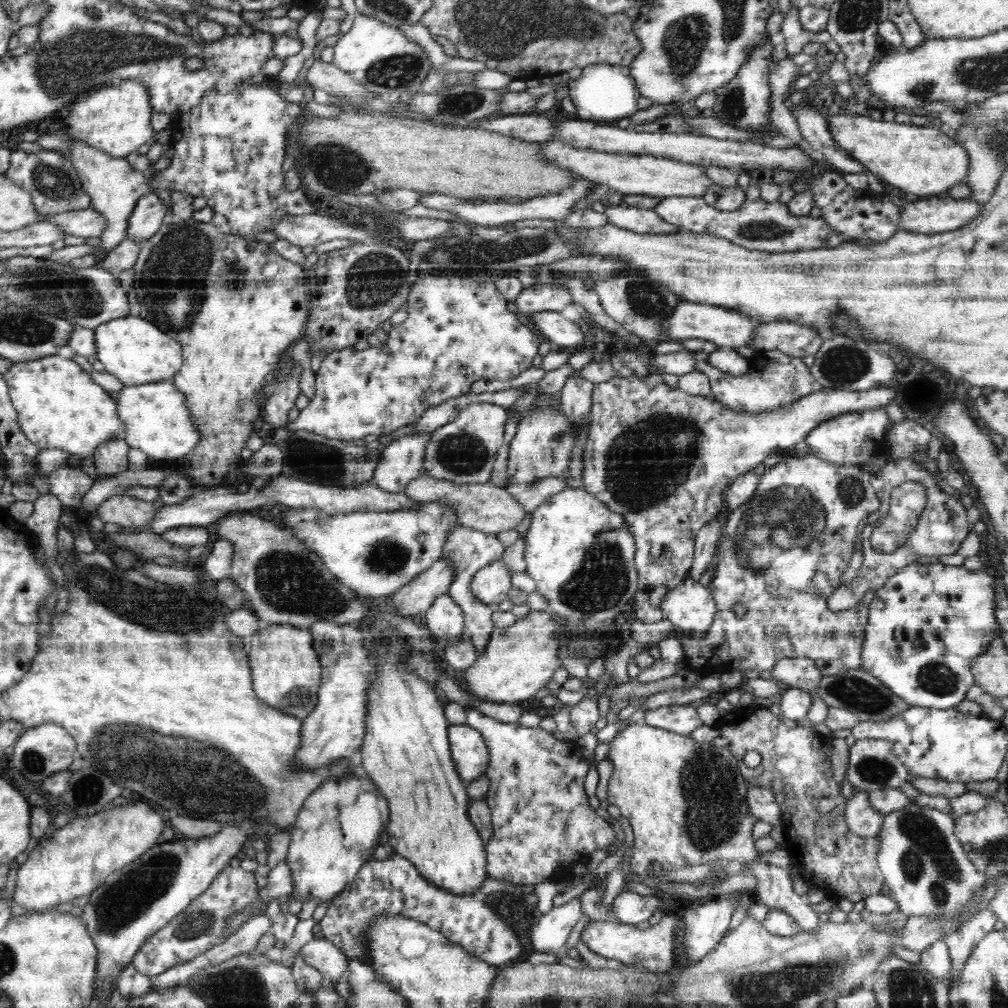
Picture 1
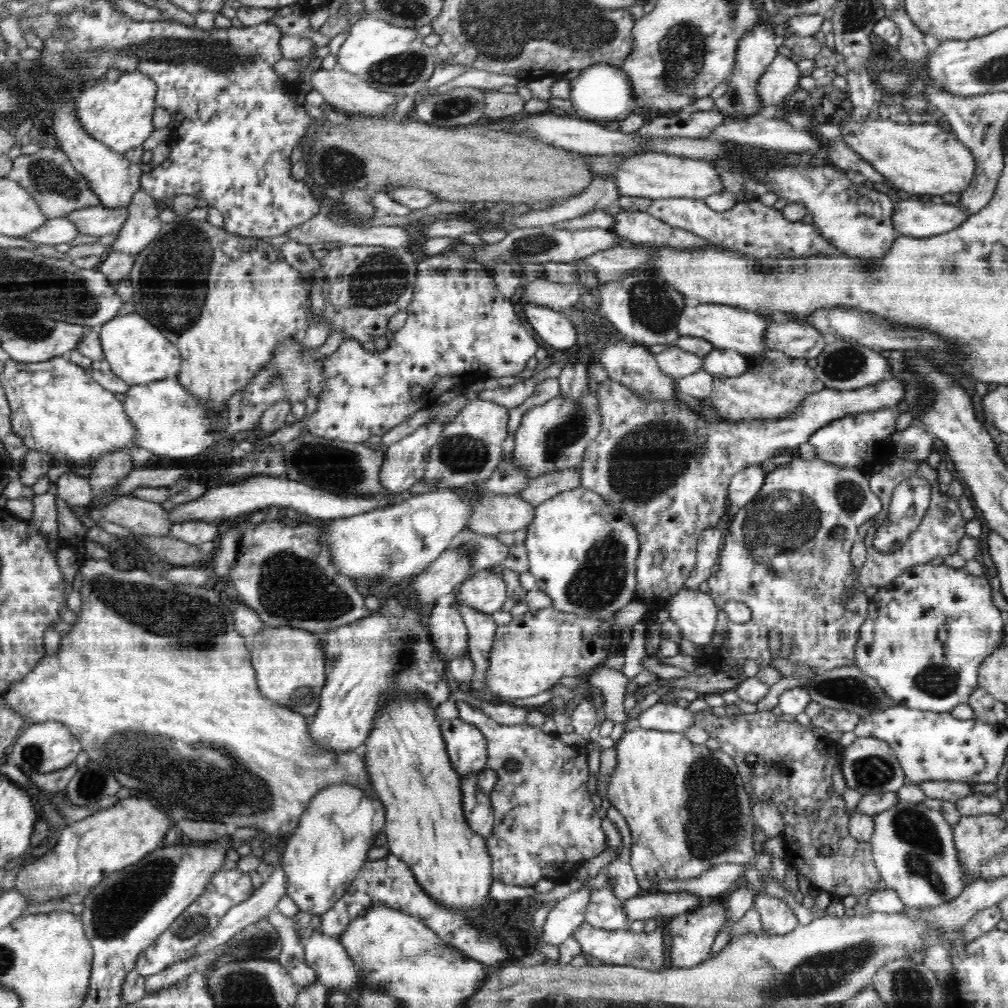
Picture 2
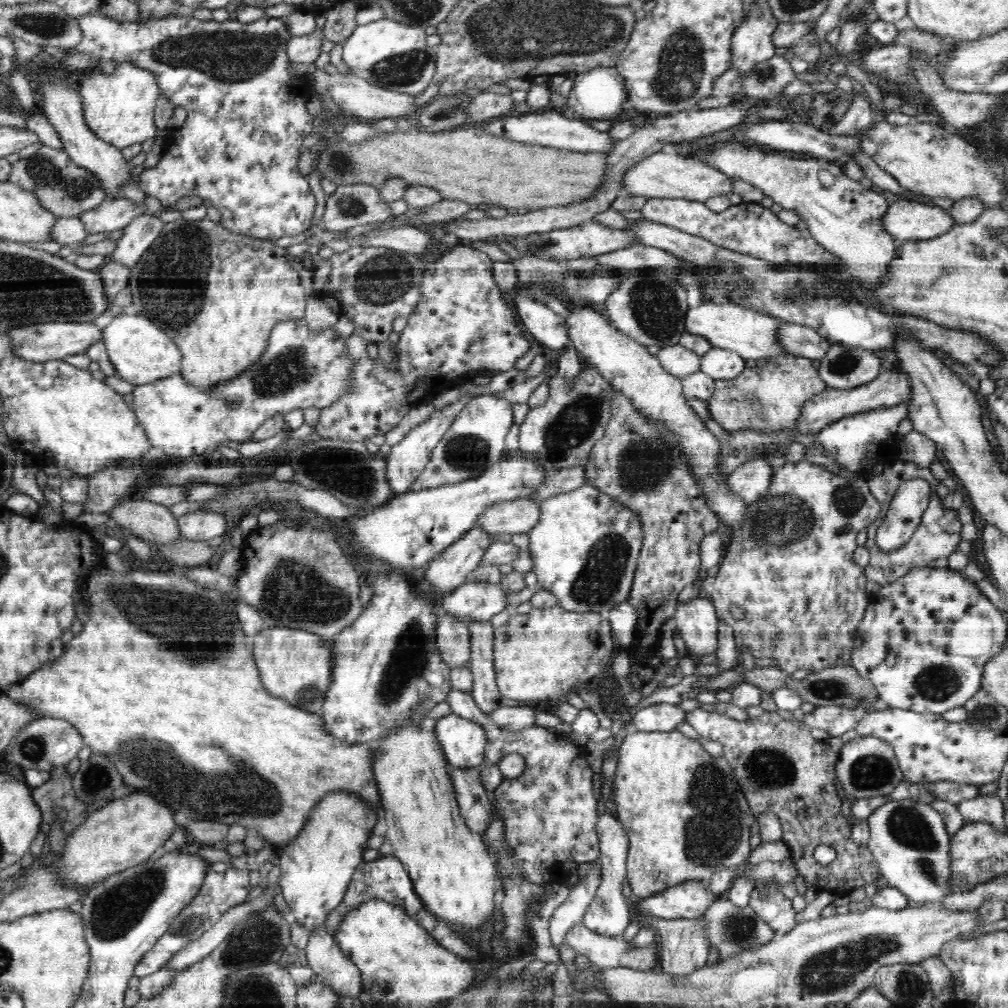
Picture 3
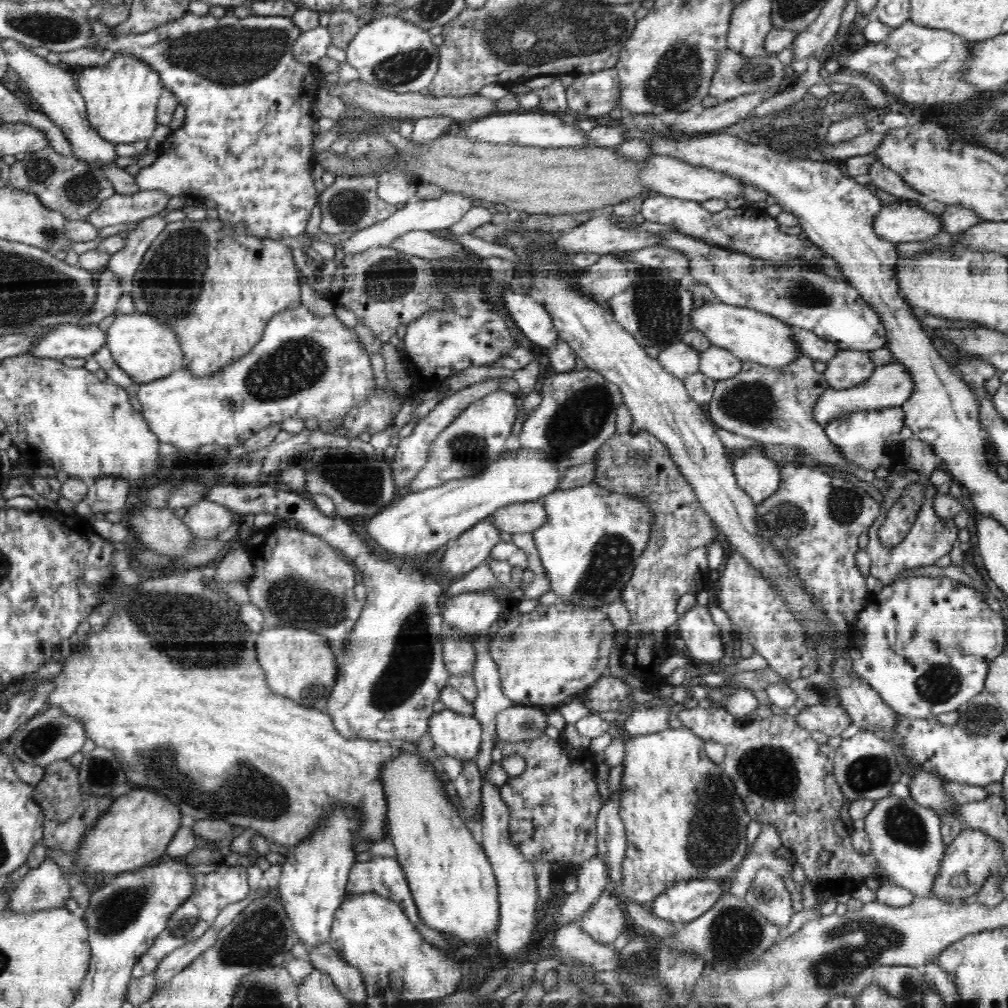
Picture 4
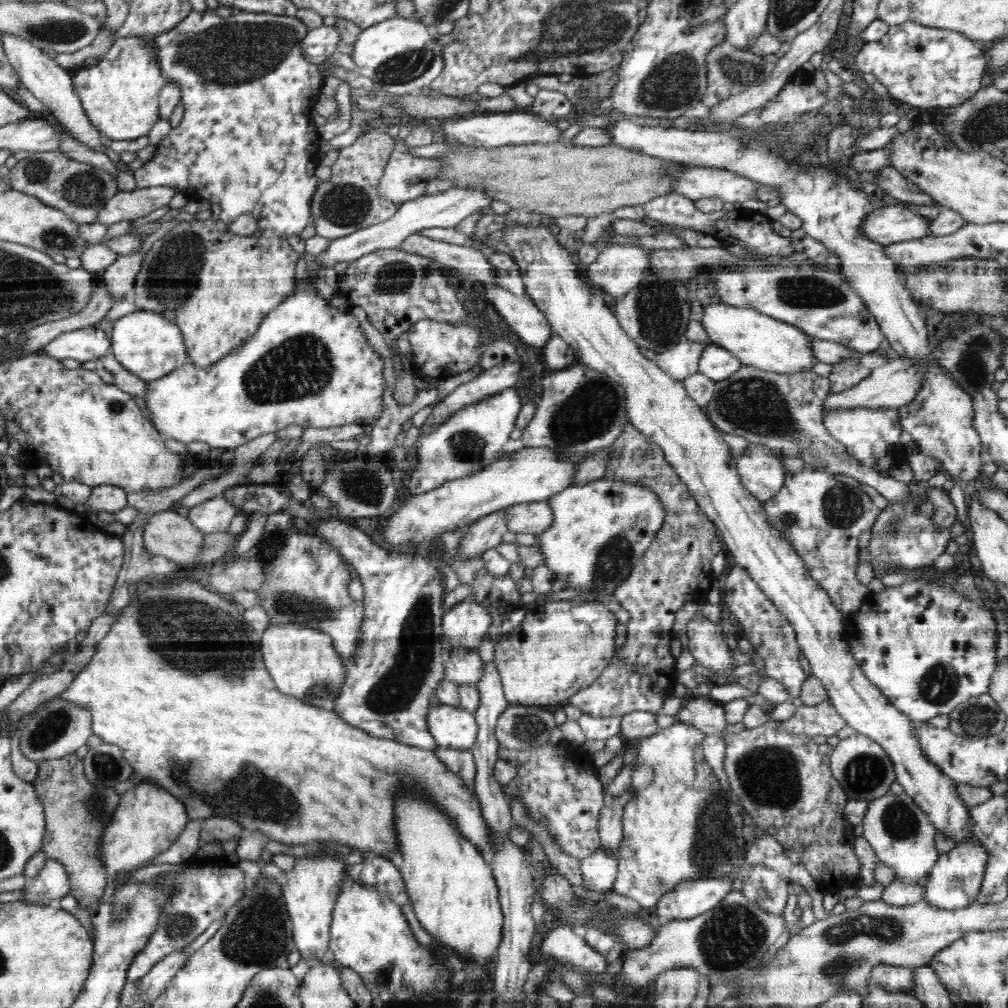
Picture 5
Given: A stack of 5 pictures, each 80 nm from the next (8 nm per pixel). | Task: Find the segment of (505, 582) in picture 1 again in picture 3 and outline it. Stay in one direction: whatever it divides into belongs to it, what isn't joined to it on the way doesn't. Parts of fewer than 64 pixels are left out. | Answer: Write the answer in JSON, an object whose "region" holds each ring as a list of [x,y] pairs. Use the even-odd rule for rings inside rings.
{"region":[[[468,580],[445,595],[441,612],[464,618],[466,623],[491,620],[494,614],[507,609],[507,593],[500,585]]]}

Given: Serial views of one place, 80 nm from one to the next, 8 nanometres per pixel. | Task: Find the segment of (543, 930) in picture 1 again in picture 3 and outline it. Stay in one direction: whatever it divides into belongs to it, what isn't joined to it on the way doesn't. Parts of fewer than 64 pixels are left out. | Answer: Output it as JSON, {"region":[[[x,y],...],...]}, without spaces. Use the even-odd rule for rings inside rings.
{"region":[[[590,868],[576,886],[569,890],[568,899],[553,913],[549,921],[552,945],[558,946],[564,942],[566,932],[572,926],[582,923],[590,904],[602,880],[601,868]]]}

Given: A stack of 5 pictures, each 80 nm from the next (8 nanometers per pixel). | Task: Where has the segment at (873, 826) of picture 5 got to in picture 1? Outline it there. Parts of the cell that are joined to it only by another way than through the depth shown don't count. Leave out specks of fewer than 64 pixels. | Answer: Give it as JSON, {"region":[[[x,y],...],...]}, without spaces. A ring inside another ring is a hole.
{"region":[[[912,802],[904,808],[896,809],[883,816],[880,832],[877,834],[879,840],[879,852],[876,855],[877,867],[884,877],[886,886],[890,888],[890,896],[899,906],[907,919],[912,916],[931,916],[931,918],[954,918],[961,916],[963,922],[959,928],[964,926],[970,918],[974,918],[978,912],[986,910],[984,905],[972,906],[973,896],[976,891],[988,880],[983,872],[969,861],[963,846],[954,834],[955,817],[938,809],[928,808],[920,802]]]}

